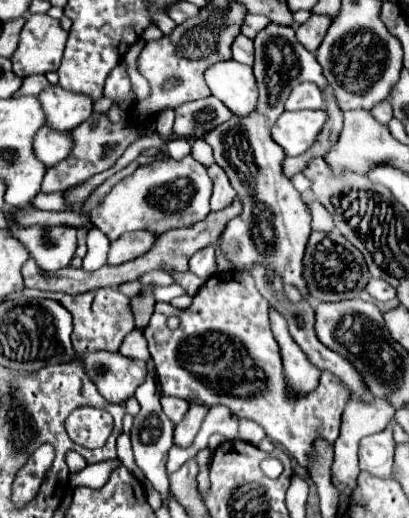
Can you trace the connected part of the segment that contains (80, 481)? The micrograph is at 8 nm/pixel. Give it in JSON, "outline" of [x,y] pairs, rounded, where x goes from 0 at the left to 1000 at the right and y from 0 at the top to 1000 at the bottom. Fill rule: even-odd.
{"outline":[[[252,890],[252,894],[232,894],[232,898],[213,898],[208,905],[198,905],[193,913],[174,913],[169,917],[169,932],[178,940],[222,940],[222,944],[242,944],[247,936],[262,932],[262,921],[271,917],[271,905],[281,905],[281,898],[296,898],[296,890]]]}

